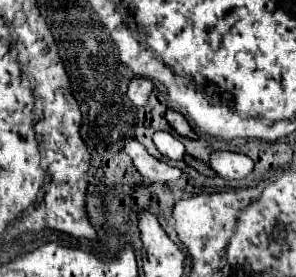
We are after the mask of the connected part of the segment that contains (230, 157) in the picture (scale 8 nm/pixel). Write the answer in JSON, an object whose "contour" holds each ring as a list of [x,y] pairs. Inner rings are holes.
{"contour":[[[214,151],[210,155],[210,167],[224,179],[244,179],[254,169],[254,161],[242,153]]]}

